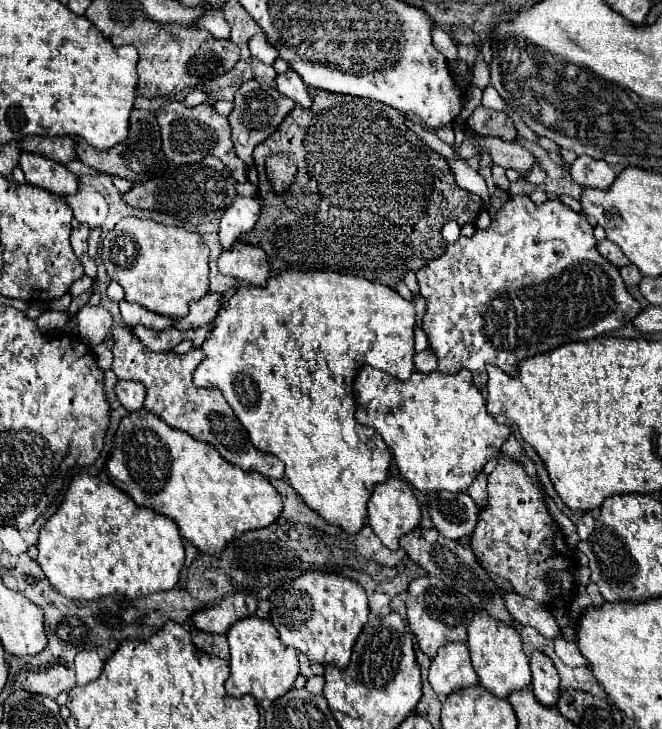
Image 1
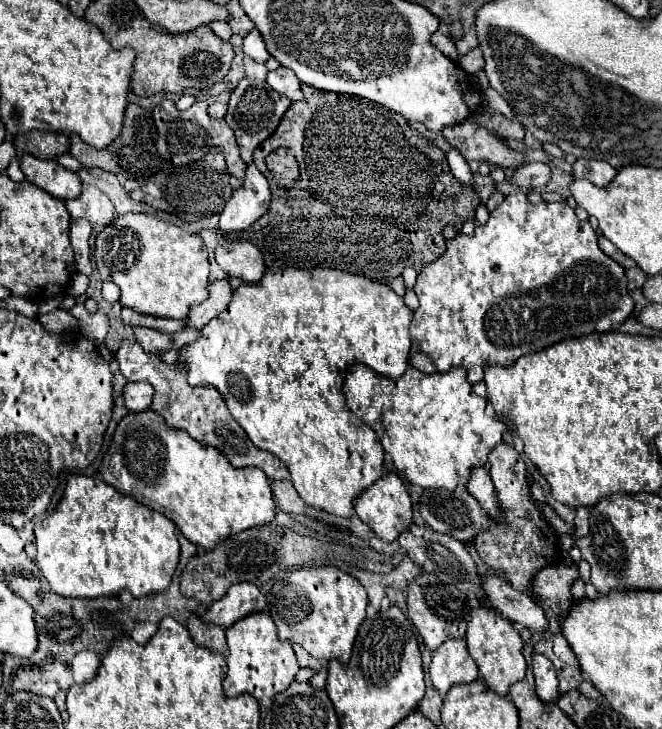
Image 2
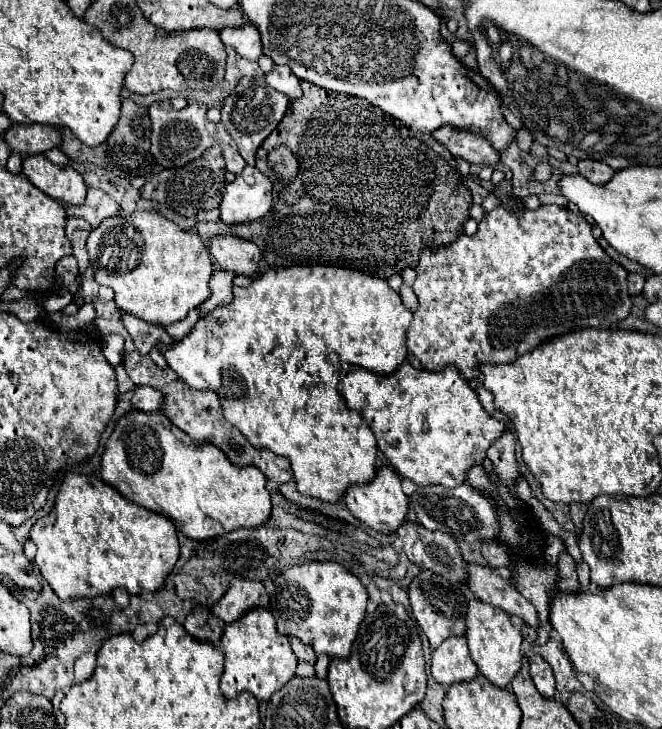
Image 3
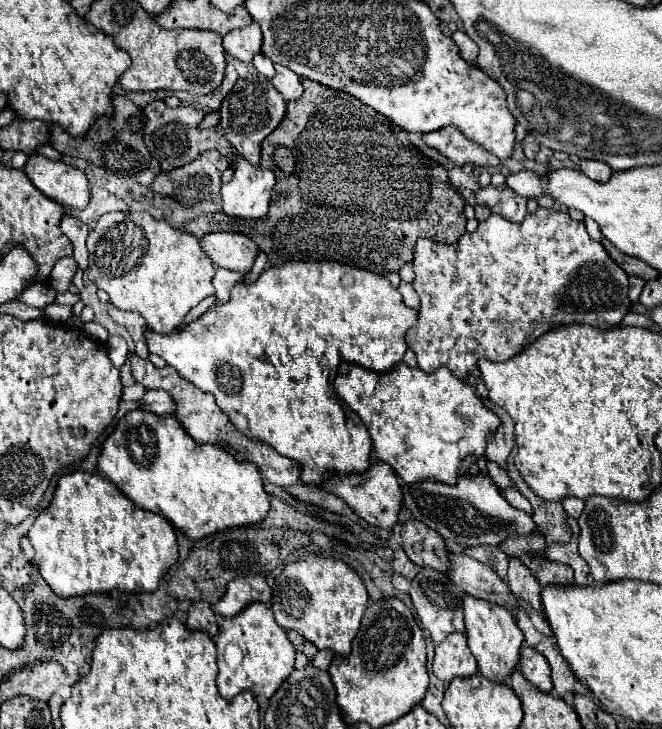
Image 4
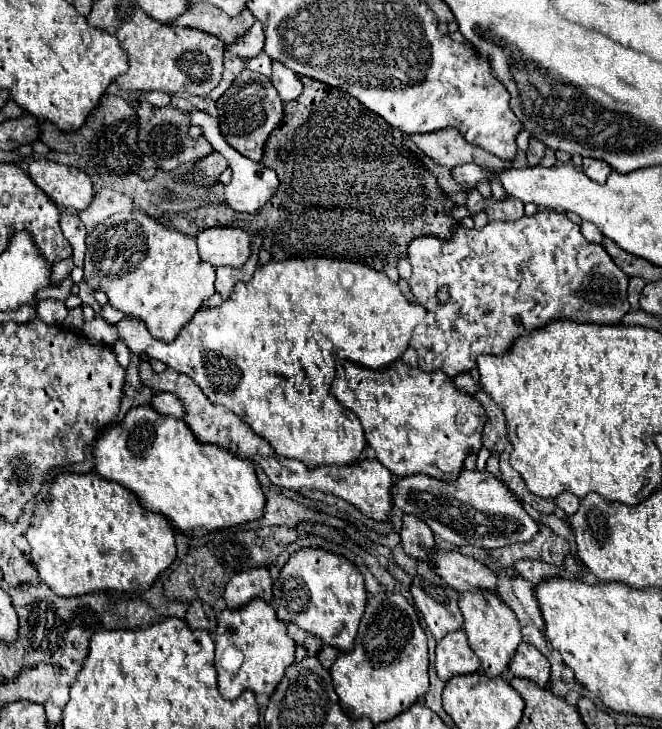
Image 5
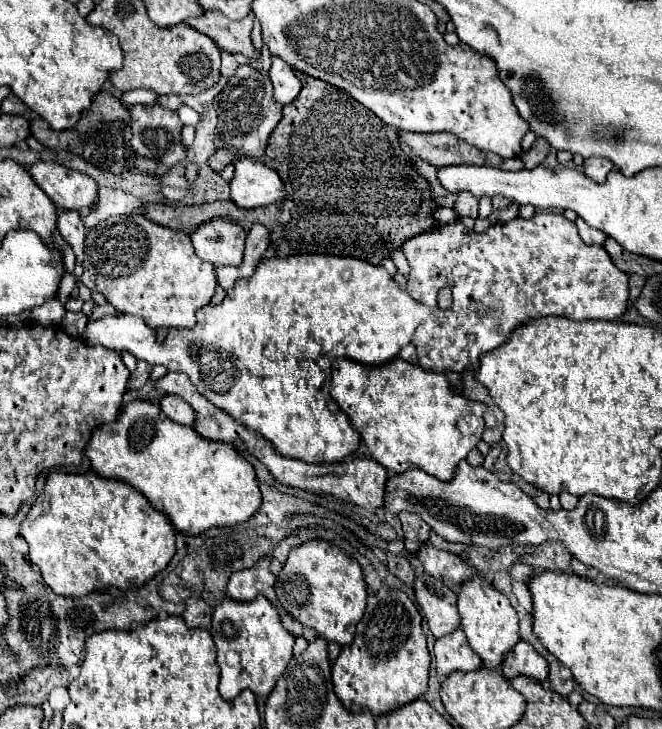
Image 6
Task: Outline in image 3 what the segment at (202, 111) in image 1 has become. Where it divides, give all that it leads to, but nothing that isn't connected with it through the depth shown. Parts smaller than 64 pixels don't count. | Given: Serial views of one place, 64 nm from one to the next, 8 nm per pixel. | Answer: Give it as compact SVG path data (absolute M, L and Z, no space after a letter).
M164 100L164 102L156 102L148 108L148 114L150 114L150 120L152 120L152 136L150 136L150 152L152 156L156 158L156 162L164 168L178 168L178 166L184 166L186 162L194 160L194 158L200 158L202 152L210 146L220 146L222 152L224 152L224 158L226 158L226 170L232 172L232 174L238 174L246 164L242 160L242 156L238 154L238 148L236 144L232 142L230 134L226 132L224 124L218 122L210 122L206 118L206 106L204 104L198 104L198 102L192 102L188 104L186 108L182 110L174 110L170 100Z

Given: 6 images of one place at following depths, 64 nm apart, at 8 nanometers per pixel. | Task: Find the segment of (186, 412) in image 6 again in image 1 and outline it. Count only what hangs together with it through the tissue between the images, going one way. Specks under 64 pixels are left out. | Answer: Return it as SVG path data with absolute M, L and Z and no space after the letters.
M128 380L116 384L116 396L128 412L138 412L144 406L144 386Z

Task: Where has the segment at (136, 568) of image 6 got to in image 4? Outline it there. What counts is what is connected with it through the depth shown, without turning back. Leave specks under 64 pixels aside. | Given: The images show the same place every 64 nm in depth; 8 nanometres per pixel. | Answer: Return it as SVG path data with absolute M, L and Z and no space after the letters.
M74 472L58 480L52 502L44 508L28 532L28 540L34 546L34 564L40 576L48 582L54 594L62 598L96 594L96 592L152 592L158 588L158 580L178 560L174 526L160 514L136 508L120 488L100 474Z

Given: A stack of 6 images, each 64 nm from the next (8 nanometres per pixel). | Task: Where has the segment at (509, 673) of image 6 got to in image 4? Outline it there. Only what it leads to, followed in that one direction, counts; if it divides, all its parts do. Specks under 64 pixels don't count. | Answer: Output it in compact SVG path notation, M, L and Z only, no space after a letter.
M522 646L520 650L520 660L516 670L520 670L520 674L524 678L528 678L536 688L540 688L542 692L550 692L552 690L552 680L550 680L550 668L548 662L544 660L544 656L540 656L540 652L536 652L532 646Z

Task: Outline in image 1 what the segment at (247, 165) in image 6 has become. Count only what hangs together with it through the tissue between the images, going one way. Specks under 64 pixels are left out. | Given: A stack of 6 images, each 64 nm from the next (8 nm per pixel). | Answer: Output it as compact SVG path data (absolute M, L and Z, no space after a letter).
M252 166L248 170L248 182L256 188L256 192L252 196L236 196L236 200L232 202L232 206L224 212L222 220L220 220L220 232L218 232L218 238L220 238L220 244L224 248L230 248L240 234L244 232L250 232L262 212L262 202L260 202L260 192L258 192L258 172L256 168Z

